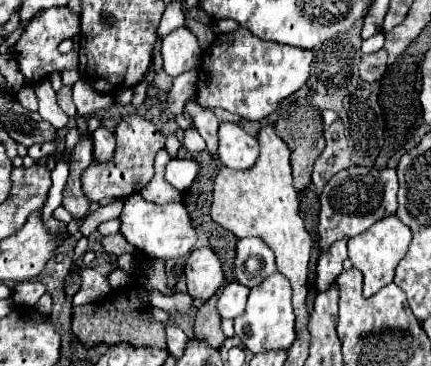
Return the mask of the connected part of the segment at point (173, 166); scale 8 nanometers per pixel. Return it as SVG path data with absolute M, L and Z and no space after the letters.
M170 160L166 166L166 180L180 192L188 192L192 182L198 176L198 162L196 160Z

